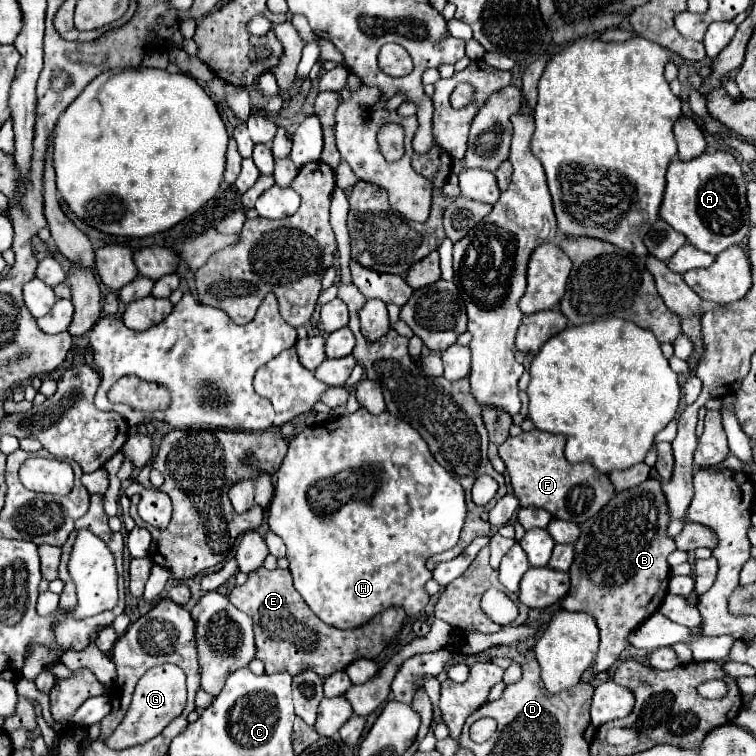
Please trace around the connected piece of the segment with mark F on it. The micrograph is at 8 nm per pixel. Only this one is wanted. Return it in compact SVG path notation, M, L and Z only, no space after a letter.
M541 430L523 432L517 438L507 438L501 448L499 456L505 462L511 486L515 496L519 498L521 506L537 506L553 514L553 518L569 520L581 524L597 514L615 494L615 488L605 472L599 472L589 462L567 462L565 450L565 436L563 434L549 434Z

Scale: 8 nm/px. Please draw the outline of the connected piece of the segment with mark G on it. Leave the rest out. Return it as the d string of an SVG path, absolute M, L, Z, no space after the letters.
M163 664L163 666L151 668L137 682L131 700L131 708L129 708L127 716L123 718L123 722L117 726L117 730L109 736L109 740L107 740L109 746L115 750L121 750L121 748L129 748L135 744L145 744L147 740L161 734L161 730L169 722L173 722L173 718L177 718L177 714L183 712L185 704L187 704L187 690L185 690L183 670L177 668L175 664Z

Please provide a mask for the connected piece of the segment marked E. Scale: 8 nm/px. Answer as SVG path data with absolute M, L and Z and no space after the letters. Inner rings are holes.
M259 568L251 572L249 580L243 586L235 586L229 592L229 600L233 606L237 606L239 610L247 612L253 618L257 658L265 662L267 674L289 672L291 676L297 676L305 670L313 670L321 678L327 678L337 670L345 670L357 658L375 658L405 620L403 608L397 608L395 622L389 628L383 626L381 616L375 616L365 626L353 630L335 630L333 626L325 624L311 612L311 608L305 604L299 592L293 588L291 572L281 568L275 570ZM293 624L299 624L303 628L303 644L295 642L297 630L289 628Z

